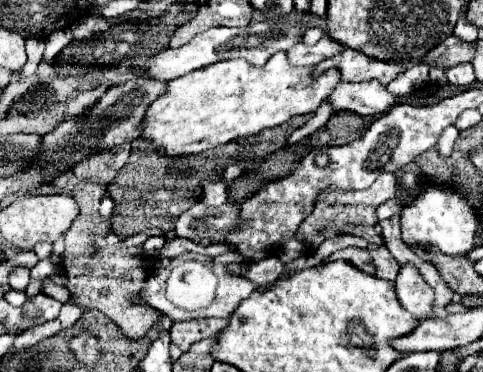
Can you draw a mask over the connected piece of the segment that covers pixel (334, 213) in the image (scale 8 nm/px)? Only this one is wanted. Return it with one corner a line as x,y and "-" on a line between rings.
382,174
376,178
376,182
370,188
364,190
352,190
352,192
344,192
344,190
322,190
312,214
300,224
296,238
304,244
306,252
316,252
318,246
336,234
354,234
354,236
362,236
364,240
368,240
370,244
380,246
382,244
382,236
376,234
376,230
372,230
372,226
378,222
376,220
376,208
394,198
396,194
396,174

